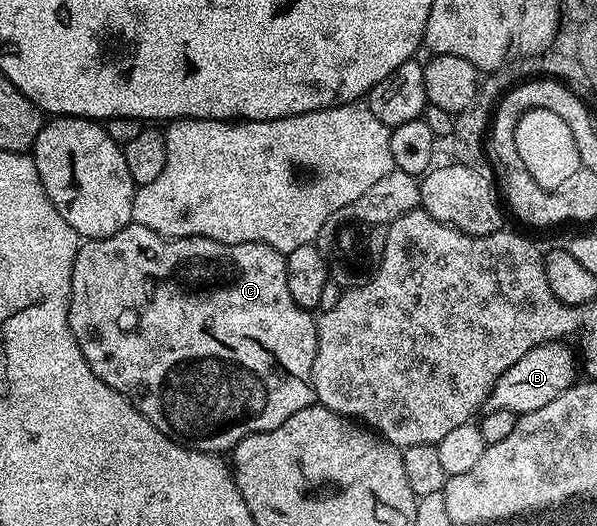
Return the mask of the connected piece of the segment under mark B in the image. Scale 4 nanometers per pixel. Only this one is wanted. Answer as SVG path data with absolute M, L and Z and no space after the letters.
M555 342L528 350L528 354L524 354L524 358L516 362L516 366L508 366L508 370L500 374L496 386L492 386L490 397L486 400L485 411L512 410L519 414L531 412L540 410L540 406L548 406L552 398L564 394L564 390L573 386L580 376L580 364L576 359L575 349L573 352L568 345L566 342Z

